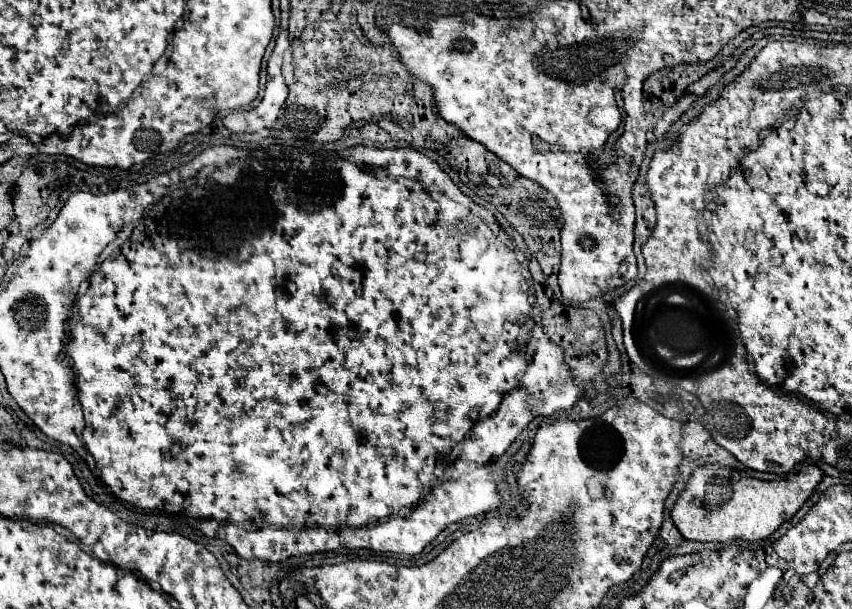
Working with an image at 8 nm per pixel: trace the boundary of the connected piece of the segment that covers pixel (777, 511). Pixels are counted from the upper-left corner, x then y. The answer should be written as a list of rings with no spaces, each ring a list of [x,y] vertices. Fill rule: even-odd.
[[[707,464],[697,468],[679,500],[671,510],[671,518],[683,538],[699,542],[727,542],[727,540],[763,540],[771,536],[787,518],[791,518],[813,494],[821,482],[823,472],[819,466],[807,466],[803,472],[785,480],[769,482],[741,474],[739,478],[731,468]]]

